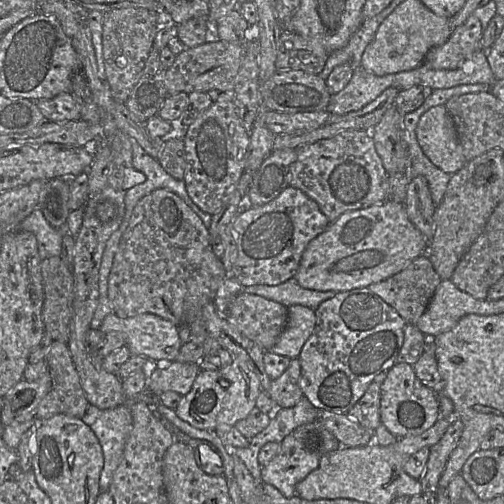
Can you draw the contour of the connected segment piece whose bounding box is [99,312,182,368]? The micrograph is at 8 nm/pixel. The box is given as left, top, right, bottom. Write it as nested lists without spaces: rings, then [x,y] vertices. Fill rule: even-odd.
[[[114,312],[108,314],[100,328],[105,334],[122,332],[126,337],[126,346],[132,355],[143,356],[149,361],[158,363],[159,368],[165,368],[176,361],[182,342],[179,337],[179,327],[157,315],[144,313],[134,317],[121,318]]]

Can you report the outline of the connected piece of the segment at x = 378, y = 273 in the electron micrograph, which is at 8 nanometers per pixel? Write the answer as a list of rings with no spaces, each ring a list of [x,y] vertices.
[[[386,200],[364,209],[342,214],[306,247],[294,279],[306,289],[344,292],[366,288],[403,270],[415,258],[427,252],[429,241],[409,220],[404,203]]]

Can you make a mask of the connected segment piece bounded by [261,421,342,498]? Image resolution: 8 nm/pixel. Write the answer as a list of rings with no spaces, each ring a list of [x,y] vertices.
[[[319,421],[298,426],[280,443],[278,453],[261,466],[261,482],[274,486],[286,498],[295,496],[295,486],[319,466],[320,458],[342,447],[341,443]]]

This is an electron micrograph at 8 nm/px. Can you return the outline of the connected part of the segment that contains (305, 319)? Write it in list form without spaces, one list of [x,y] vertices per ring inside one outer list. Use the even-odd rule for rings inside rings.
[[[300,304],[288,307],[288,319],[282,334],[276,344],[265,352],[272,352],[290,359],[297,358],[312,335],[315,325],[314,309]]]

